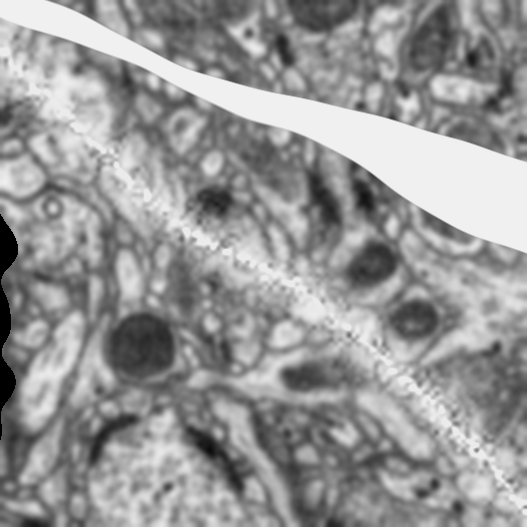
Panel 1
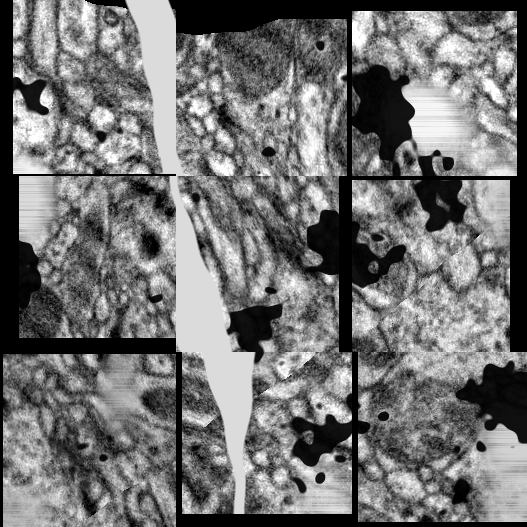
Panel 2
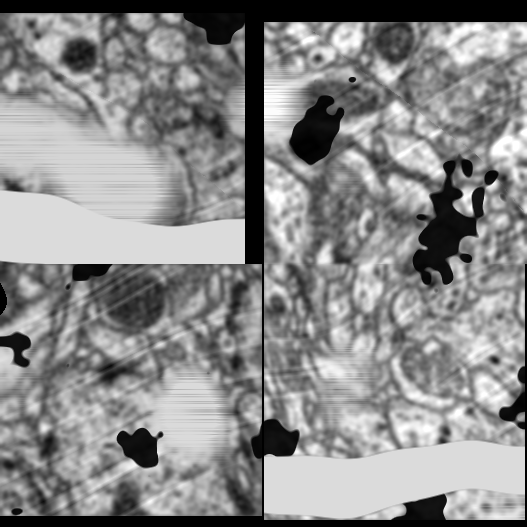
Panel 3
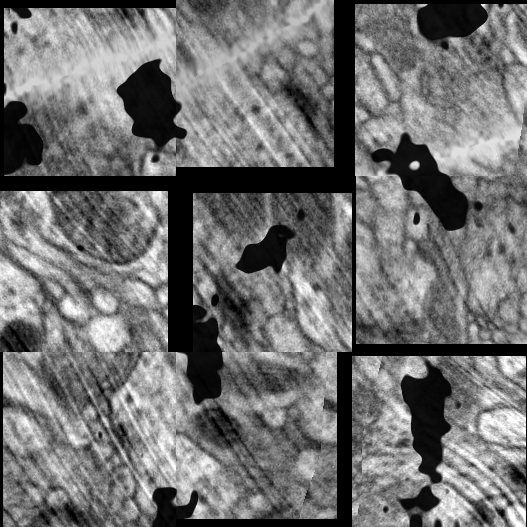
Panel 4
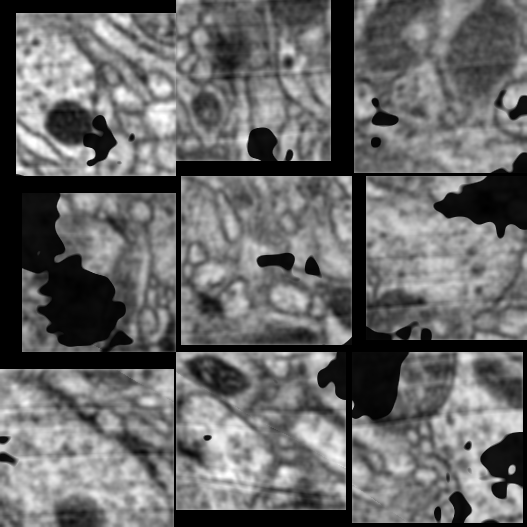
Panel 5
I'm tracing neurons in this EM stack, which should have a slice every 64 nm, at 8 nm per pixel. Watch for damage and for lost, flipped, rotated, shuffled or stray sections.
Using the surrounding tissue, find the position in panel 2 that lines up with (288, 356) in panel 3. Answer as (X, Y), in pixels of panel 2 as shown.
(230, 204)

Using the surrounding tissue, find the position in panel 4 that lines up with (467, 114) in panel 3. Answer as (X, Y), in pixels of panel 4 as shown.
(92, 361)

